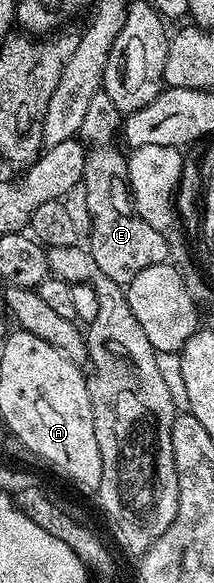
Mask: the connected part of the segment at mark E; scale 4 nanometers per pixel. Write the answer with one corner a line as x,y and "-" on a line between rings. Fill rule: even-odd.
99,90
92,94
92,102
84,114
84,126
80,136
88,145
83,176
83,183
88,190
88,210
93,222
88,247
101,272
117,284
125,286
141,270
165,263
170,252
167,235
153,229
134,210
133,197
126,178
127,157
116,143
116,133
121,129
123,119
123,113
119,112
116,102
112,102
106,92

